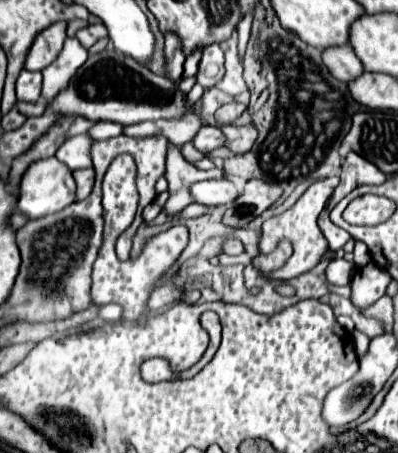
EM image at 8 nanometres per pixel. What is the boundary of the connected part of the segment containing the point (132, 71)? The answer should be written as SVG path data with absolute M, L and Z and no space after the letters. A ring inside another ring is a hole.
M103 50L89 56L77 70L75 78L71 78L69 86L49 102L49 108L55 114L79 114L95 122L117 122L121 126L131 126L145 120L181 118L181 114L189 112L187 94L181 92L179 84L165 76L153 74L147 66L139 66L139 62L117 54L115 50Z

